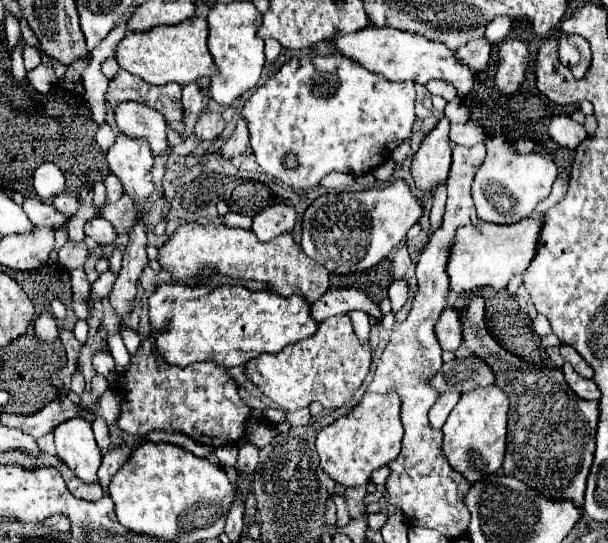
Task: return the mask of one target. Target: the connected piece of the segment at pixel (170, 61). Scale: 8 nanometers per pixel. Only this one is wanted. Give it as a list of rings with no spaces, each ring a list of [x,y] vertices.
[[[192,16],[176,26],[158,26],[148,32],[126,34],[124,40],[118,44],[116,58],[120,68],[128,70],[130,74],[140,76],[148,84],[164,86],[168,82],[176,82],[180,86],[190,84],[202,76],[216,76],[218,66],[208,50],[208,22],[206,18]]]

